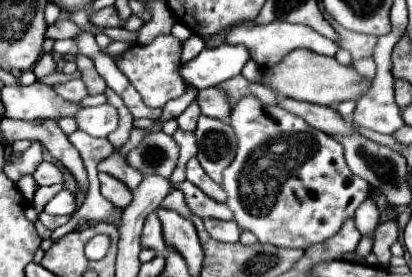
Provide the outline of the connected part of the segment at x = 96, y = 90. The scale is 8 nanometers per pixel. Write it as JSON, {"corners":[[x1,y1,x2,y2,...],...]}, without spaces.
{"corners":[[80,58,80,70,82,70,82,80,84,80,86,88,88,88,88,94,94,96,94,94,100,94,100,92,106,90,104,78,94,70,94,66,92,66,90,60]]}

